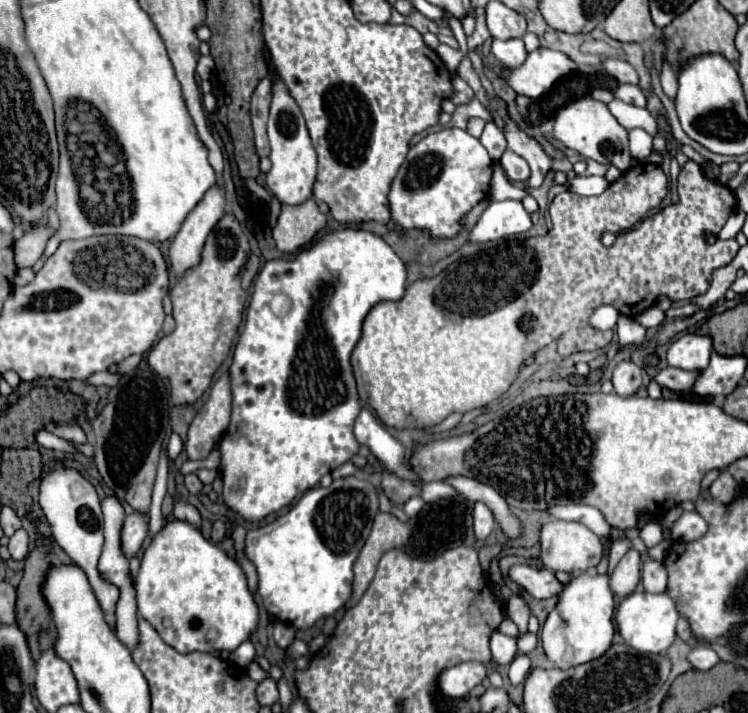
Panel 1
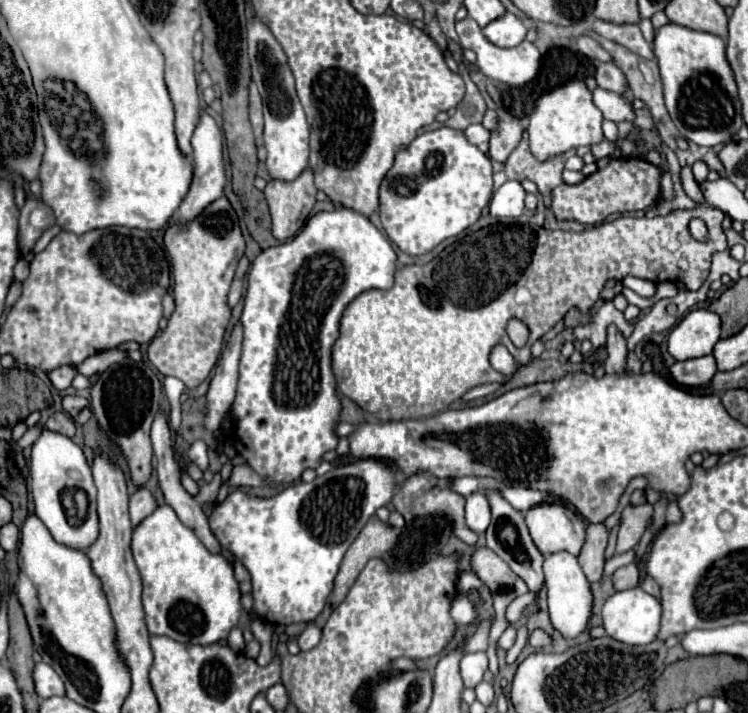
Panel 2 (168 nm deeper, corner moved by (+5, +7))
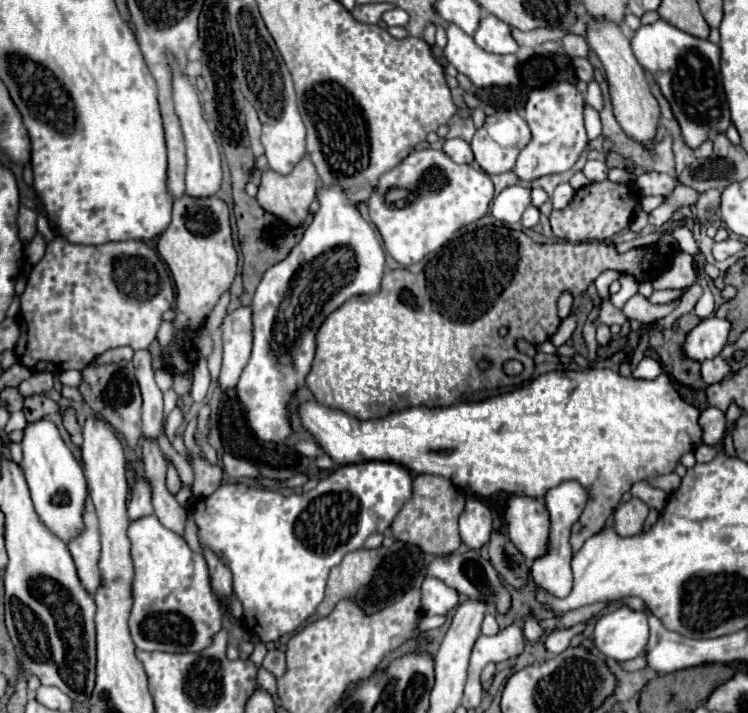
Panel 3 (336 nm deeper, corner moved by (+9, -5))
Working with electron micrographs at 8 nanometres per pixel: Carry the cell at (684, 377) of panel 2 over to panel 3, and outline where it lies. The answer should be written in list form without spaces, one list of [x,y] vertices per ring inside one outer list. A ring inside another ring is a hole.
[[[716,356],[716,358],[710,358],[710,360],[702,362],[702,380],[706,384],[720,382],[720,380],[724,380],[730,374],[732,374],[732,368],[722,356]]]

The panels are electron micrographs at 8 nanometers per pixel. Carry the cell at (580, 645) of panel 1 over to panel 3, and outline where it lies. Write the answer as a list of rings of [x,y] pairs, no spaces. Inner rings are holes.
[[[576,480],[564,482],[552,490],[546,492],[544,496],[544,504],[546,510],[550,514],[550,538],[548,538],[548,550],[544,556],[536,558],[532,564],[532,578],[538,586],[542,586],[546,592],[550,592],[552,596],[564,598],[570,594],[572,590],[572,570],[570,570],[570,558],[572,558],[572,548],[570,548],[570,530],[572,524],[580,518],[586,502],[588,502],[588,488],[584,488],[582,484],[578,484]]]

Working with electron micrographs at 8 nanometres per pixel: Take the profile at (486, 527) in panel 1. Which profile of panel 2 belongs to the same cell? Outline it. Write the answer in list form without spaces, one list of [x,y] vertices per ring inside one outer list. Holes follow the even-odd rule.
[[[474,492],[466,498],[466,526],[476,532],[482,534],[486,532],[490,524],[490,506],[484,494]]]

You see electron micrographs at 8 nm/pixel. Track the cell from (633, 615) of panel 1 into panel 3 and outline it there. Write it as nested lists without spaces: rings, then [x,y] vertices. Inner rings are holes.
[[[622,606],[596,622],[592,640],[604,656],[618,662],[632,660],[642,654],[648,642],[646,614]]]

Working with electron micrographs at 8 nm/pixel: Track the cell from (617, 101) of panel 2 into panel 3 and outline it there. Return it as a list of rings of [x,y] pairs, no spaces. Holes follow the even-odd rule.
[[[590,80],[590,82],[588,82],[586,104],[590,104],[590,106],[596,108],[596,110],[602,108],[602,94],[600,94],[600,88],[598,88],[598,82],[596,82],[596,80]]]

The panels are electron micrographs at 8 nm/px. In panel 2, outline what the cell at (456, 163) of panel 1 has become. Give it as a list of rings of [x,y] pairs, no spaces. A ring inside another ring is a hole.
[[[442,126],[416,136],[406,150],[396,154],[394,166],[380,184],[380,222],[402,252],[418,256],[472,226],[490,196],[490,158],[474,148],[462,130]]]

